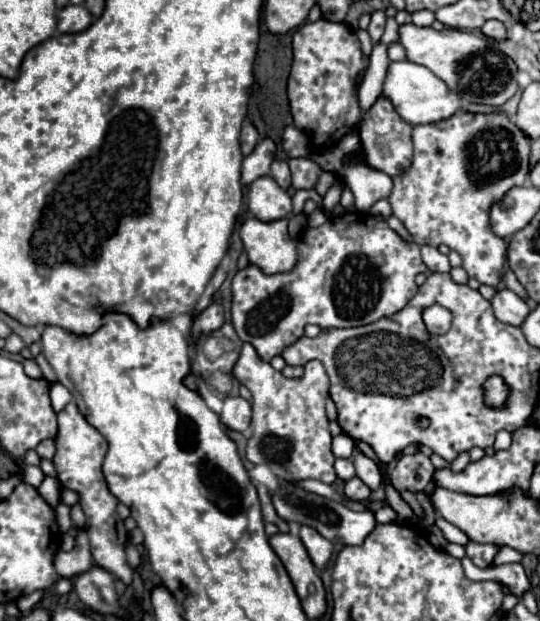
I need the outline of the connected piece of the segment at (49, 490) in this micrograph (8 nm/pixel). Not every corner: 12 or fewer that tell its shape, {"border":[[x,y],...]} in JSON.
{"border":[[53,477],[41,483],[41,497],[51,507],[61,503],[61,489]]}

